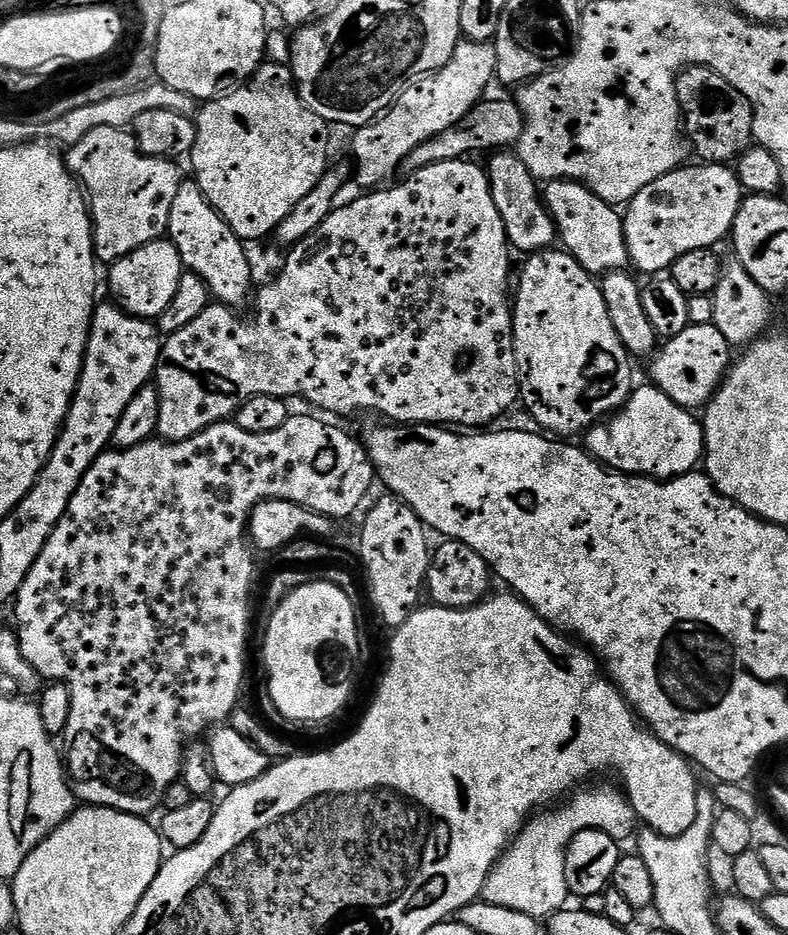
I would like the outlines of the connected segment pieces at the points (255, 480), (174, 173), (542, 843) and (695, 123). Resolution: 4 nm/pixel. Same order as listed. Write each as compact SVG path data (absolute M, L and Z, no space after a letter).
M296 414L289 415L288 421L278 426L278 430L270 430L266 434L250 434L235 422L225 422L194 434L194 438L153 438L138 446L105 450L96 459L94 466L86 470L78 490L70 498L70 506L66 506L66 514L62 514L58 526L54 526L42 554L38 554L30 574L26 574L26 582L22 582L14 597L14 631L20 639L20 649L26 662L30 662L45 681L64 684L70 690L70 722L62 740L68 743L66 771L72 795L77 801L97 808L117 808L131 816L147 817L148 812L163 805L166 790L181 779L185 748L211 733L213 728L223 725L237 711L236 703L240 700L244 675L248 672L248 627L252 624L252 583L256 580L249 520L255 508L264 500L285 500L312 512L356 512L367 498L372 480L374 484L372 459L363 443L324 420Z
M98 126L98 130L90 130L90 134L82 138L82 142L67 149L66 163L86 193L92 214L96 258L101 265L111 266L114 261L138 250L138 246L146 246L167 233L170 210L174 210L174 198L178 195L178 186L182 183L179 163L176 160L147 156L138 146L131 131L114 126Z
M615 783L612 784L604 784L601 788L581 787L564 802L569 804L561 803L551 810L533 815L500 855L500 861L490 870L484 883L482 899L494 906L522 910L522 914L537 918L547 918L561 911L567 905L564 903L570 900L566 886L566 850L574 834L597 828L610 834L616 841L624 842L632 831L632 835L637 831L638 817L635 810L623 791Z
M712 68L684 69L676 77L676 100L680 104L682 128L687 143L705 164L731 165L740 159L747 148L753 147L754 114L752 103L743 96L722 74Z

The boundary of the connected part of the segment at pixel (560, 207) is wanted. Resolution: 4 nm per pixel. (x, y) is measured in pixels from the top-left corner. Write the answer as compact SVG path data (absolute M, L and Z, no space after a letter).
M575 180L547 181L542 188L542 199L556 223L563 251L569 252L593 277L603 278L608 272L622 272L629 267L624 221L613 205Z

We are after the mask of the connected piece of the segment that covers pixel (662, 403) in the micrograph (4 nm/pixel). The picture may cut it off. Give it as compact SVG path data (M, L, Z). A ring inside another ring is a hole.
M648 382L641 388L640 385L633 387L632 396L624 407L607 422L593 424L586 433L586 439L587 451L605 468L630 476L647 476L653 480L673 480L676 476L697 471L704 459L704 426L697 413L678 406L678 402L666 398L660 388Z

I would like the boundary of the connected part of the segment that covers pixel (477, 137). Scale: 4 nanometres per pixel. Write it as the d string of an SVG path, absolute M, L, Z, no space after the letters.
M485 98L472 107L472 112L462 118L460 124L450 126L450 130L444 130L440 136L435 136L430 142L422 142L418 150L414 150L406 161L408 172L416 172L422 166L430 166L434 162L446 162L467 157L468 152L491 153L493 150L504 150L509 146L515 146L524 133L524 115L520 112L520 105L515 99L491 100Z

